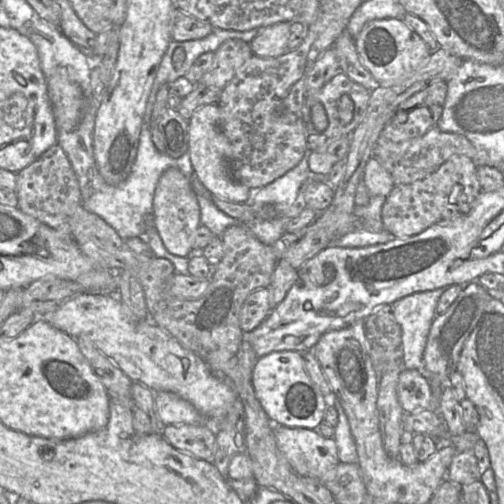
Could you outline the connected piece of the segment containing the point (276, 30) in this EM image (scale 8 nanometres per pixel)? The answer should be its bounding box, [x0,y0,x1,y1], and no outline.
[250,22,291,57]

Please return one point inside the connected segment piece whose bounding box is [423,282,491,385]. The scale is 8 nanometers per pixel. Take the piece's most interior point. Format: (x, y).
(449, 330)

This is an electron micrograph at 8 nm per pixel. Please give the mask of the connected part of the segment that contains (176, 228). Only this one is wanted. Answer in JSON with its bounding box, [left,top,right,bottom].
[153,168,200,257]

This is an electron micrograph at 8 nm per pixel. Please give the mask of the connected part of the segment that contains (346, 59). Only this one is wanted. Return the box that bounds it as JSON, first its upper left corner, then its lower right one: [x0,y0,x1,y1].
[333,28,380,91]

